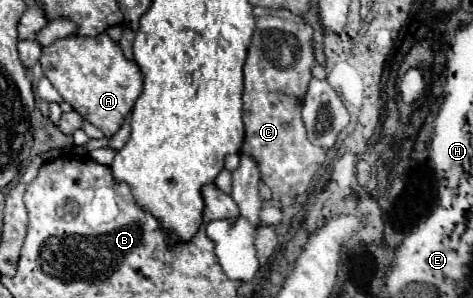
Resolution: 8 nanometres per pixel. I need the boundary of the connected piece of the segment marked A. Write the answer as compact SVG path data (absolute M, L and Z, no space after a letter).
M106 34L100 38L60 38L42 48L40 64L44 76L60 92L60 96L86 120L98 126L106 136L118 132L124 116L134 106L142 90L142 74L136 62L126 60L116 42Z

